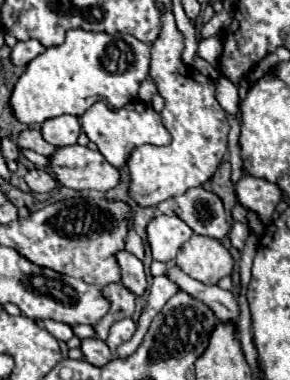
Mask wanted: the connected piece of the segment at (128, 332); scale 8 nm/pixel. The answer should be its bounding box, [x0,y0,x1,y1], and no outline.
[107,319,137,353]

